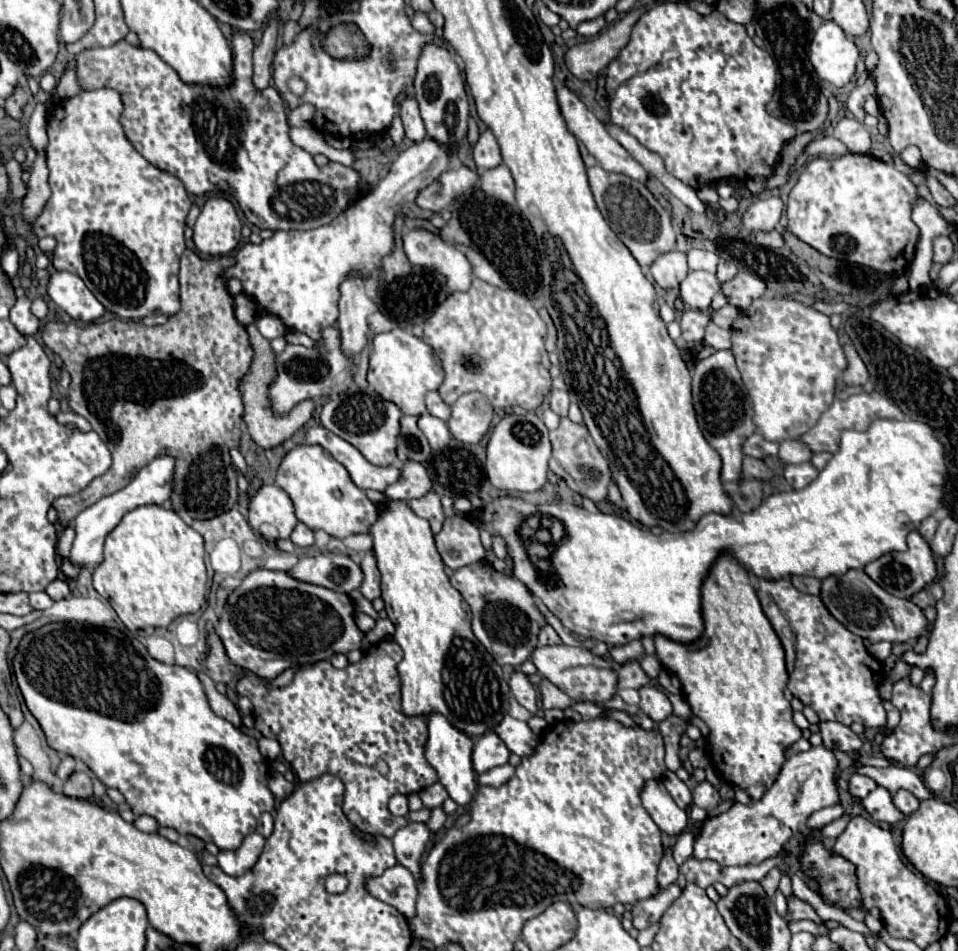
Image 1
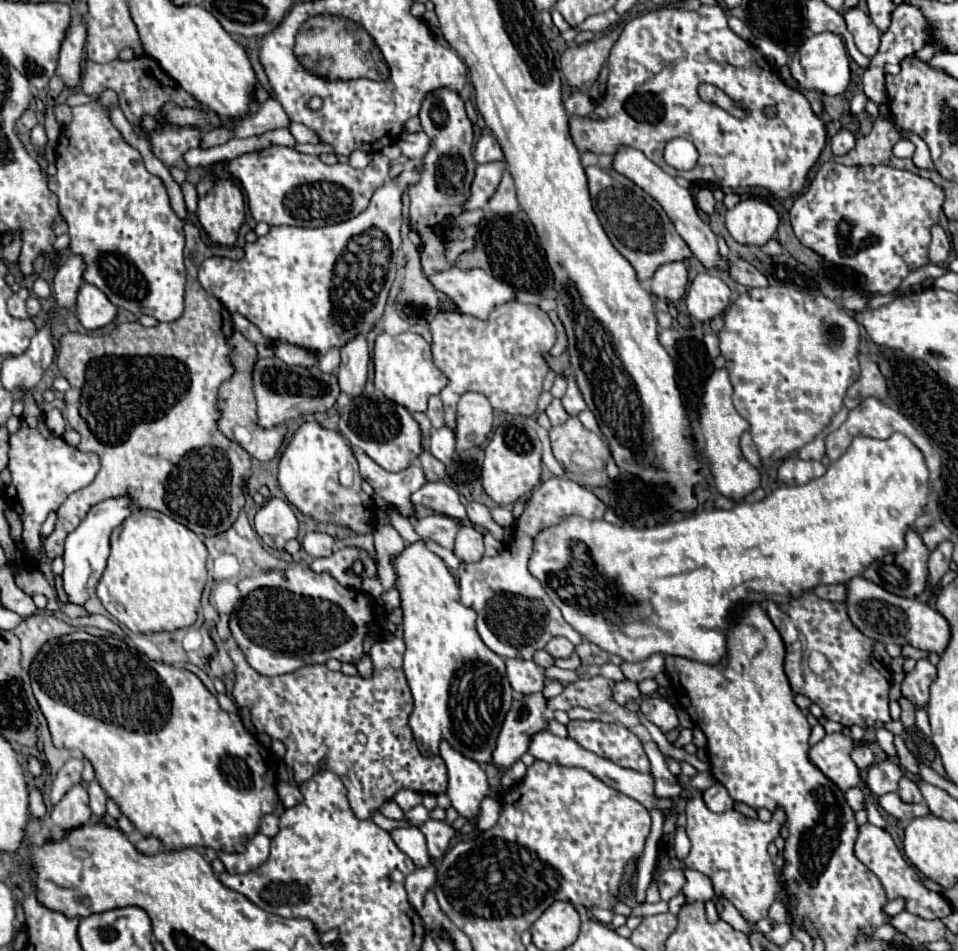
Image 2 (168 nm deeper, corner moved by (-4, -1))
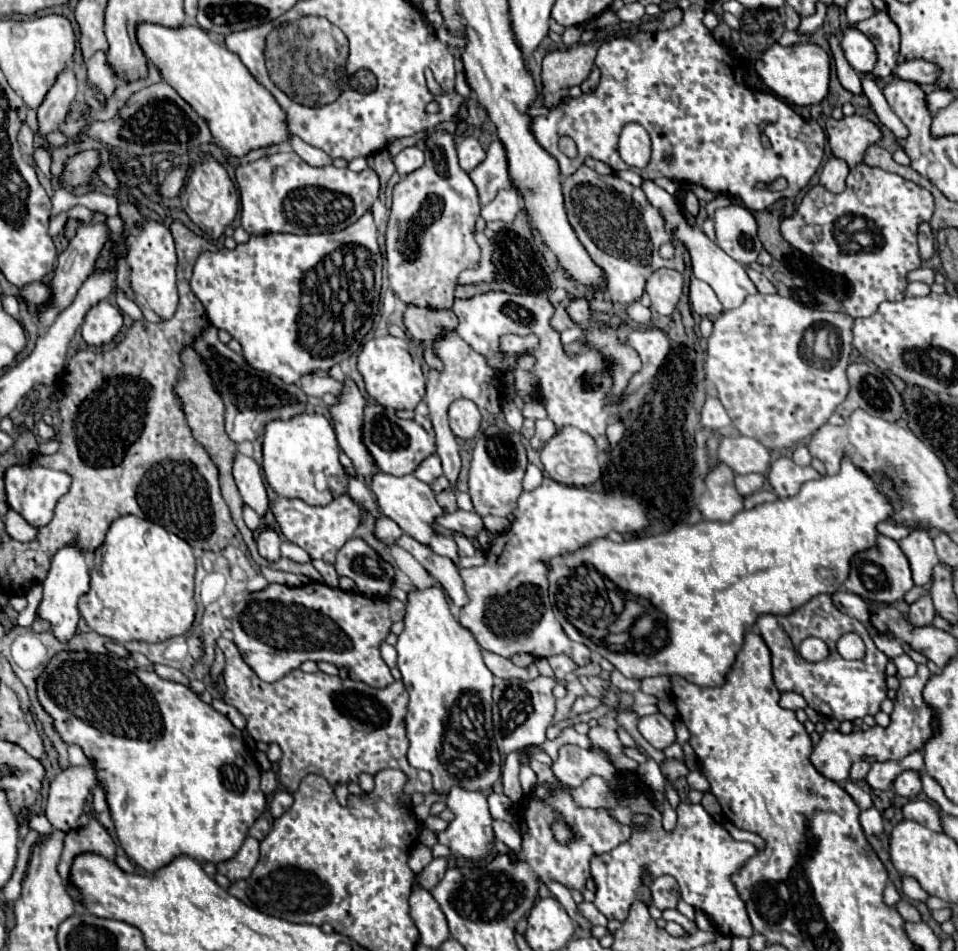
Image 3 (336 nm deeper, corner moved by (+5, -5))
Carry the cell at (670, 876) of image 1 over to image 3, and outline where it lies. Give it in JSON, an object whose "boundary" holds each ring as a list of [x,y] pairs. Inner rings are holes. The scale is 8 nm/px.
{"boundary":[[[663,875],[657,877],[651,885],[651,903],[663,911],[663,909],[675,909],[679,901],[679,885],[673,877]]]}

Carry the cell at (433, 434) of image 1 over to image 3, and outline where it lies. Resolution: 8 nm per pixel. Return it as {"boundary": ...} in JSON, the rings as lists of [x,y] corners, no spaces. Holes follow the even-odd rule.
{"boundary":[[[437,453],[429,455],[429,457],[415,469],[415,477],[419,477],[419,481],[423,481],[423,483],[433,483],[441,473],[443,473],[443,469],[441,469],[441,459],[439,459]]]}

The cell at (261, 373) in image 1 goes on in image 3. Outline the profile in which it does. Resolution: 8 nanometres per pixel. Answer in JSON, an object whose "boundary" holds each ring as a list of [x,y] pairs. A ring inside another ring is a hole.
{"boundary":[[[187,347],[183,351],[183,365],[185,367],[183,367],[183,375],[181,375],[179,385],[177,385],[177,395],[183,401],[183,411],[187,413],[187,421],[189,421],[189,427],[193,431],[193,437],[211,453],[211,457],[215,457],[215,463],[219,465],[219,485],[221,485],[223,499],[225,499],[225,503],[231,509],[231,517],[233,517],[237,529],[241,531],[245,543],[249,545],[249,551],[251,551],[253,561],[257,565],[271,567],[271,563],[265,561],[257,553],[257,547],[253,543],[253,531],[243,521],[243,499],[239,495],[239,489],[235,485],[235,479],[233,479],[233,461],[235,461],[235,455],[239,453],[239,449],[237,449],[237,443],[231,441],[229,435],[225,433],[225,405],[223,405],[223,399],[221,399],[221,395],[219,395],[219,391],[215,387],[213,377],[209,375],[209,367],[203,363],[201,355],[193,347]]]}

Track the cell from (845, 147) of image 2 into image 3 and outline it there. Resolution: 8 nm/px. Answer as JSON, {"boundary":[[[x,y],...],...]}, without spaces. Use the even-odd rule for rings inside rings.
{"boundary":[[[829,157],[829,161],[823,165],[823,171],[821,171],[821,183],[831,189],[833,193],[839,193],[843,191],[843,185],[845,185],[845,177],[849,175],[849,165],[839,159],[839,157]]]}

